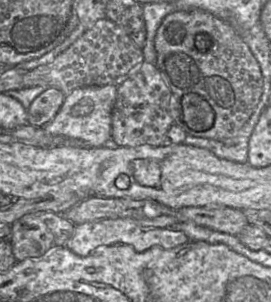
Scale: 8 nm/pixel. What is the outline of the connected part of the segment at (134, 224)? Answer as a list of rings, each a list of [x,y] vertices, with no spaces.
[[[132,218],[102,219],[75,225],[72,237],[67,241],[66,248],[80,257],[86,257],[101,247],[113,245],[129,245],[138,253],[142,253],[153,247],[172,249],[189,241],[188,237],[172,228],[158,228],[143,226]]]

